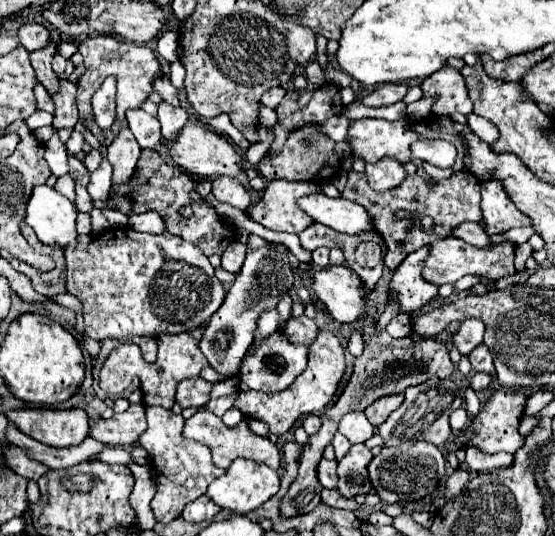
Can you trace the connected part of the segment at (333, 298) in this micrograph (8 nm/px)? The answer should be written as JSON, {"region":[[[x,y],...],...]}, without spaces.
{"region":[[[327,266],[315,270],[311,288],[325,304],[333,320],[341,324],[353,324],[363,316],[363,310],[367,310],[367,296],[359,286],[359,276],[351,274],[351,268],[347,266]]]}

